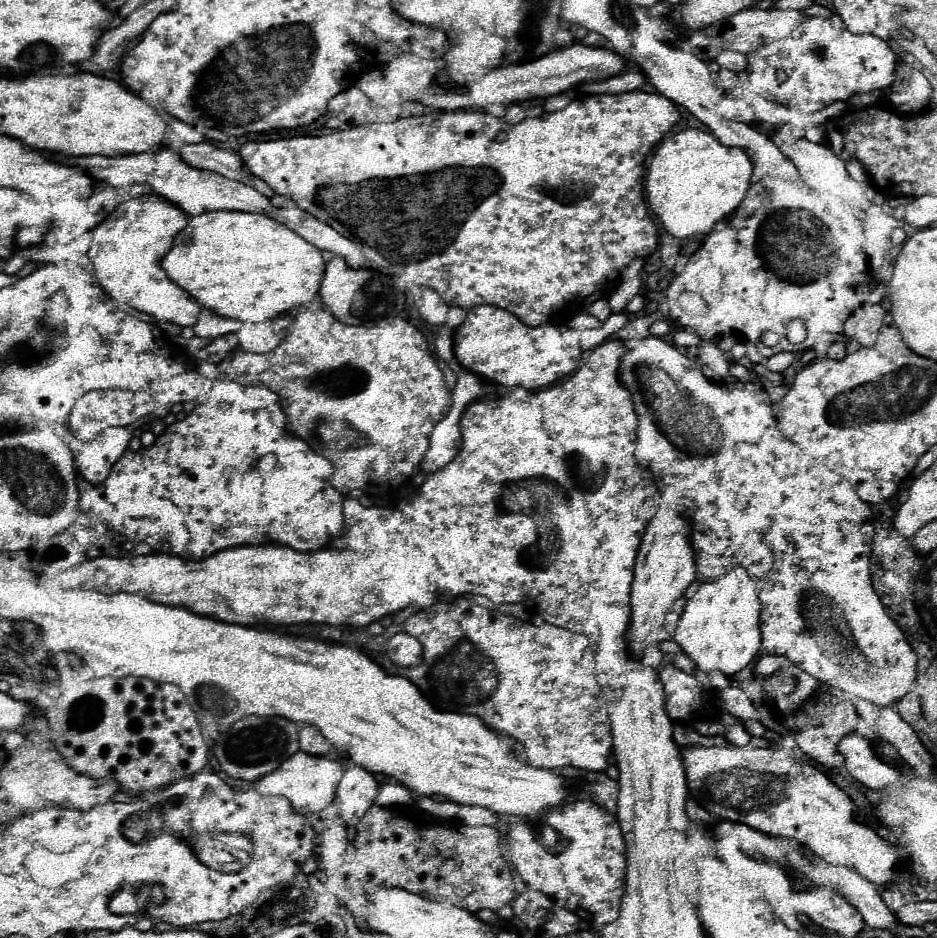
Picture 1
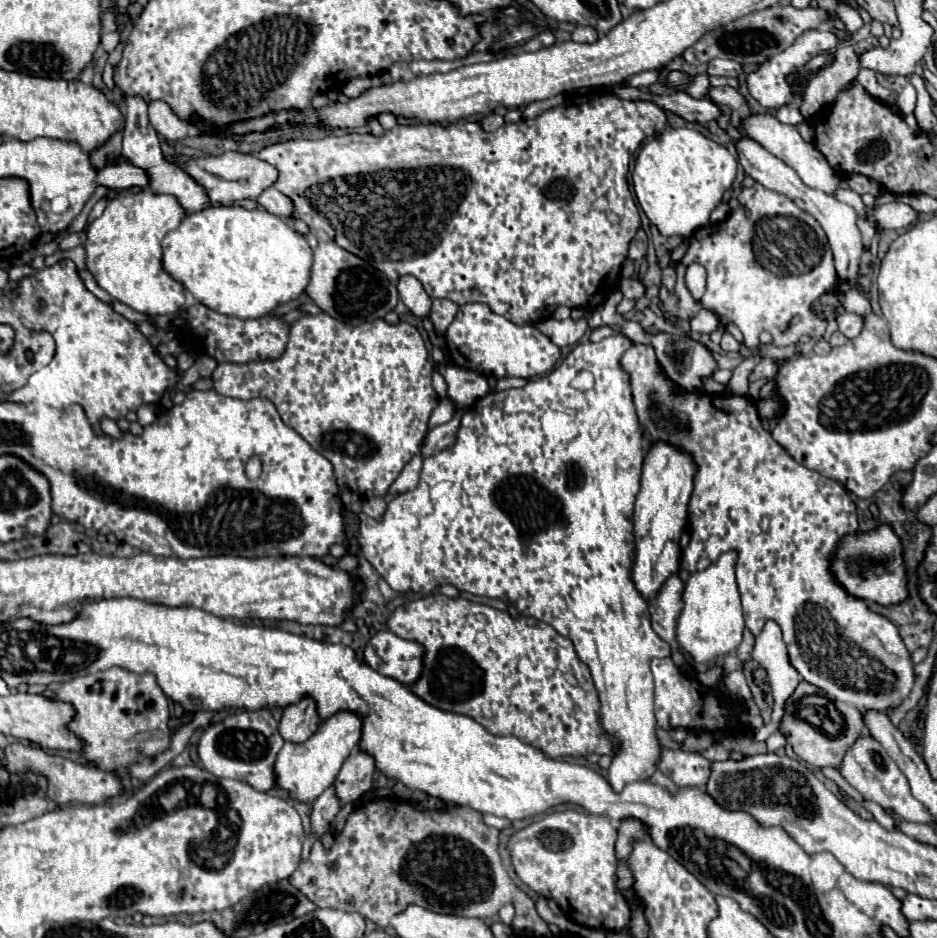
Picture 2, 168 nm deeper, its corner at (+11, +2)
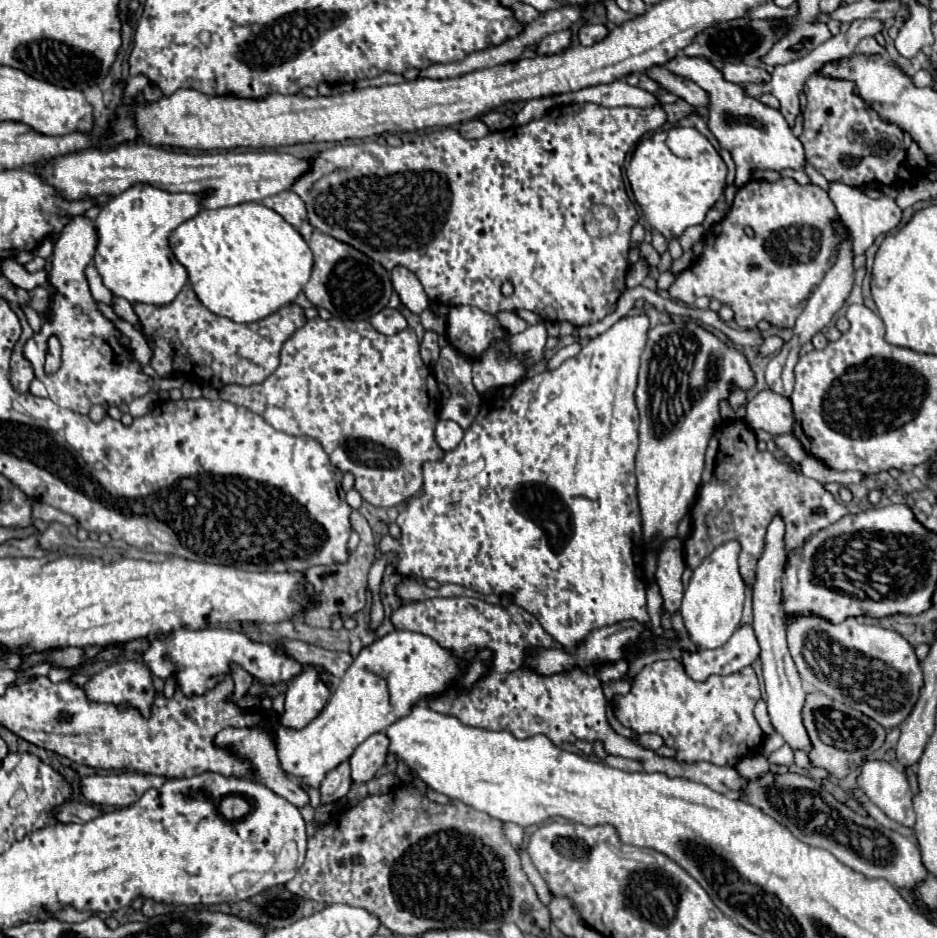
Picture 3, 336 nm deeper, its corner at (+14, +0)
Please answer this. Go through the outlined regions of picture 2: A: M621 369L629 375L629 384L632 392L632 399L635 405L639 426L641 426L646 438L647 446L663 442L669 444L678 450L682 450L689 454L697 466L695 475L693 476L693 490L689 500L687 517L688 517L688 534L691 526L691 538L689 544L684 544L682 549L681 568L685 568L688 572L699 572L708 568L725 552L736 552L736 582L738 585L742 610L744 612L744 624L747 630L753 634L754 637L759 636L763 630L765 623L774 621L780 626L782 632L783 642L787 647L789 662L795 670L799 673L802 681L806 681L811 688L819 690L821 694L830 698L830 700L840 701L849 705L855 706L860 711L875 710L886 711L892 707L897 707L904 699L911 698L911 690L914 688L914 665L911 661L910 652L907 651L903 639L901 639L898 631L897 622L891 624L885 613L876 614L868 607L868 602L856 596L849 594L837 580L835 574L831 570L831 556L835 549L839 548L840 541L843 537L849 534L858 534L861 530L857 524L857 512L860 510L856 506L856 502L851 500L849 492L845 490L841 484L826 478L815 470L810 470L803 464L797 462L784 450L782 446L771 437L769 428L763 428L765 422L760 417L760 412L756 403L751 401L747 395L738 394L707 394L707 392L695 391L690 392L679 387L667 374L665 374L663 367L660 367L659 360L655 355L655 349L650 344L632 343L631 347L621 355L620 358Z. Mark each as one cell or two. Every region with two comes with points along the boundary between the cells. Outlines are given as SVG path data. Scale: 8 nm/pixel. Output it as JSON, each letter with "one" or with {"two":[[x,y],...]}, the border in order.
{"A":"one"}

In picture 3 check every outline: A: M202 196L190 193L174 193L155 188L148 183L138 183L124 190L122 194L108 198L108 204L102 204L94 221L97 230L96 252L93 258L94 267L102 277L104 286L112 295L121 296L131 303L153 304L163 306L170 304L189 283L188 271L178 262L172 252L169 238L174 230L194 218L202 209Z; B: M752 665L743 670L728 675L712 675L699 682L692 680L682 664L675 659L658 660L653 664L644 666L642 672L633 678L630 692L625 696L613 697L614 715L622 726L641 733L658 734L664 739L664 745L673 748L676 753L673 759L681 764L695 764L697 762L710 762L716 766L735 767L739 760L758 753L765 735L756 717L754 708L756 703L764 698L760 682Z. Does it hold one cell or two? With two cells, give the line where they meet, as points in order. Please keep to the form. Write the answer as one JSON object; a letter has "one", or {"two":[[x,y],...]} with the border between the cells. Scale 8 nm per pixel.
{"A":"one","B":"one"}

